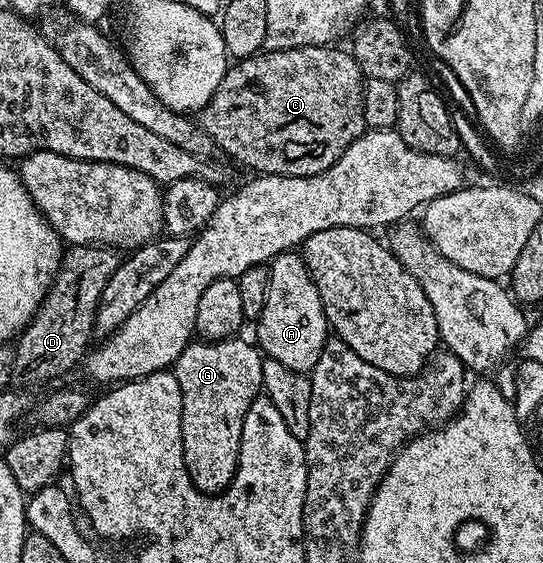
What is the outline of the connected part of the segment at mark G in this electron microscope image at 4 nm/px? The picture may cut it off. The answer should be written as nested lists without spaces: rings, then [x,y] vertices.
[[[241,337],[193,341],[177,357],[174,374],[182,401],[182,453],[190,481],[207,495],[227,489],[236,472],[246,409],[261,394],[265,356]]]

